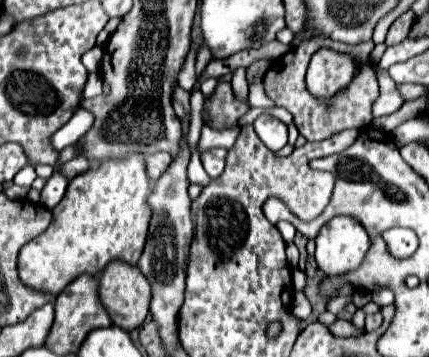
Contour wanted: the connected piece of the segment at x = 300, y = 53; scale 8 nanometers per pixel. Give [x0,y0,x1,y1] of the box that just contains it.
[263,38,379,142]

